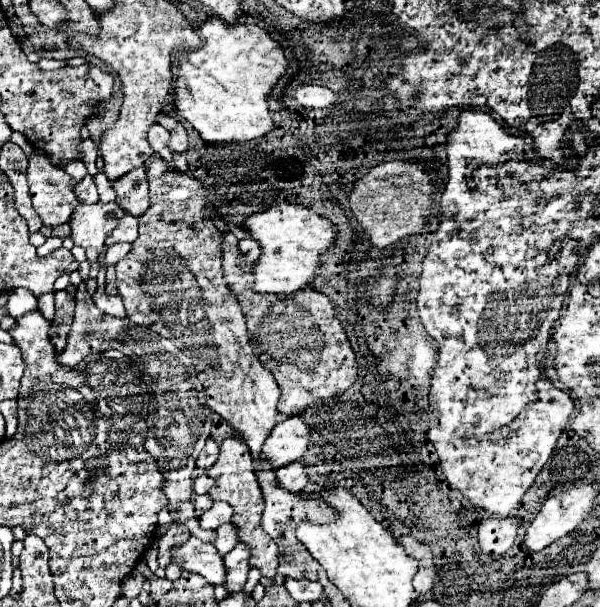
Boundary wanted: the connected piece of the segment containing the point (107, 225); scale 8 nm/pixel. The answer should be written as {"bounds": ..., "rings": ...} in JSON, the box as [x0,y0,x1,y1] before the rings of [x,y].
{"bounds":[69,202,123,264],"rings":[[[117,202],[111,204],[79,204],[75,212],[71,214],[69,226],[71,226],[71,238],[75,246],[85,248],[87,260],[93,264],[103,246],[107,234],[117,226],[121,220],[123,210],[119,210]]]}

